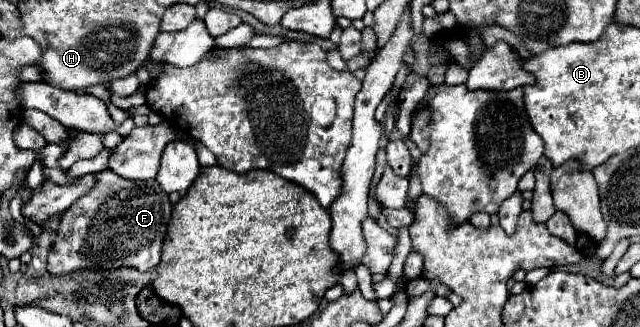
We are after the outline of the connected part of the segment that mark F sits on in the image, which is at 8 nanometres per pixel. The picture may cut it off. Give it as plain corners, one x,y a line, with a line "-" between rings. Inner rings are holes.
111,169
93,175
93,189
61,215
61,229
57,229
57,237
53,239
47,271
55,277
79,269
131,267
137,271
153,271
161,261
161,245
171,219
167,193
153,179
131,181

